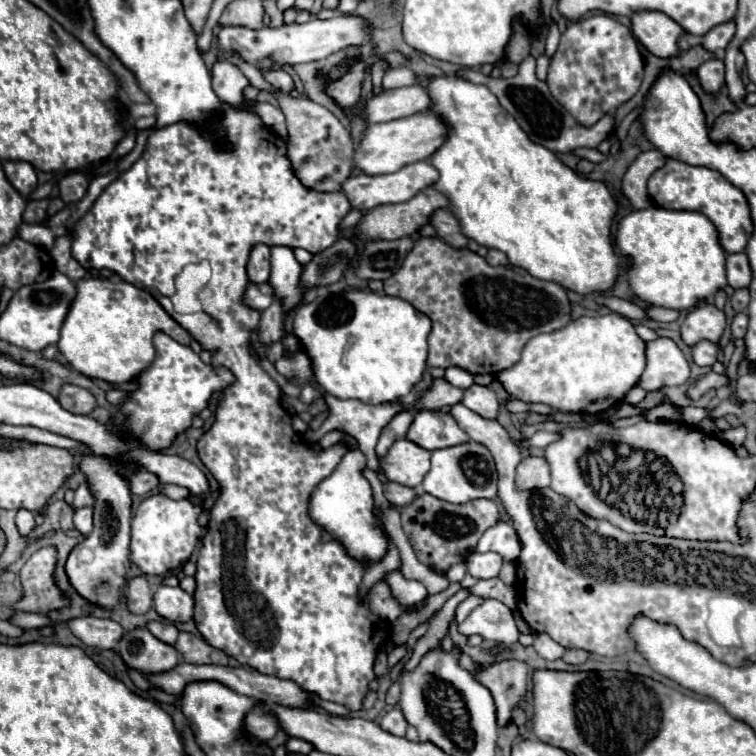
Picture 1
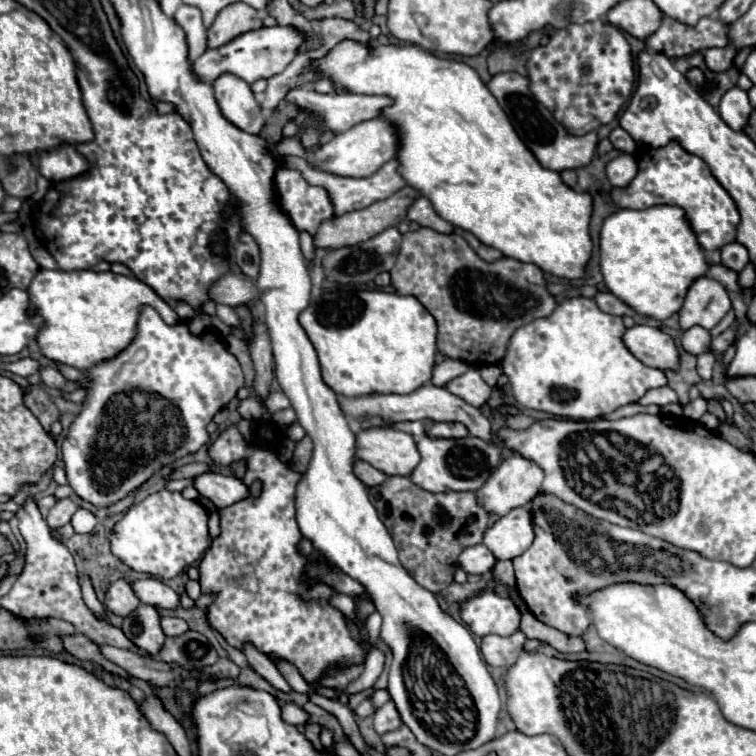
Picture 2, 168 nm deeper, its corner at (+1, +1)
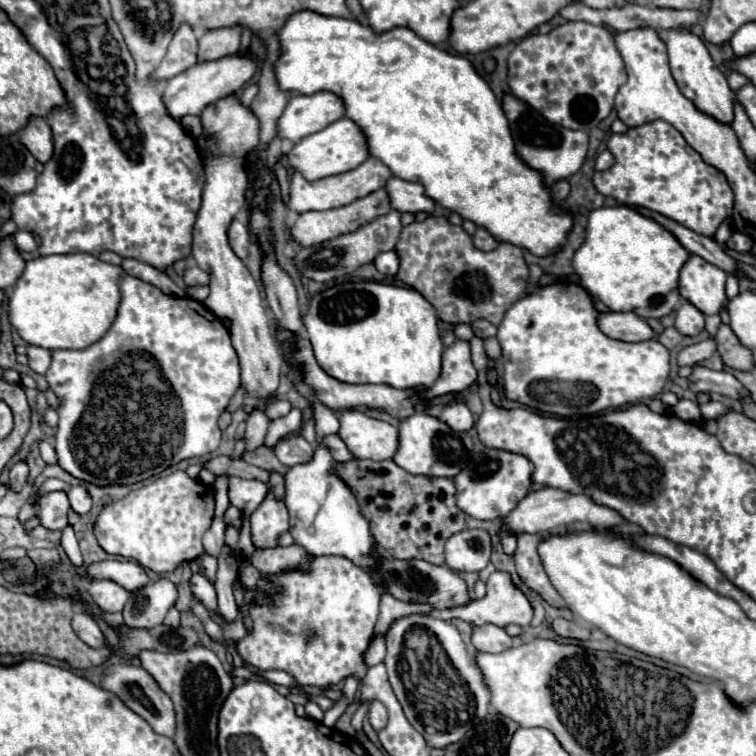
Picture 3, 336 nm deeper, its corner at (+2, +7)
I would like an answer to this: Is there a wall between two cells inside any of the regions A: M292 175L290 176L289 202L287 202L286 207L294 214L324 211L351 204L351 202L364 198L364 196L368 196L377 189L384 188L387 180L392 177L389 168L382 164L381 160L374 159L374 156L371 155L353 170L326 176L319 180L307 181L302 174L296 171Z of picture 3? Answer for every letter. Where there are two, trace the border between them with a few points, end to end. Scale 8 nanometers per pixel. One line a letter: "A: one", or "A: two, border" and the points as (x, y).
A: one

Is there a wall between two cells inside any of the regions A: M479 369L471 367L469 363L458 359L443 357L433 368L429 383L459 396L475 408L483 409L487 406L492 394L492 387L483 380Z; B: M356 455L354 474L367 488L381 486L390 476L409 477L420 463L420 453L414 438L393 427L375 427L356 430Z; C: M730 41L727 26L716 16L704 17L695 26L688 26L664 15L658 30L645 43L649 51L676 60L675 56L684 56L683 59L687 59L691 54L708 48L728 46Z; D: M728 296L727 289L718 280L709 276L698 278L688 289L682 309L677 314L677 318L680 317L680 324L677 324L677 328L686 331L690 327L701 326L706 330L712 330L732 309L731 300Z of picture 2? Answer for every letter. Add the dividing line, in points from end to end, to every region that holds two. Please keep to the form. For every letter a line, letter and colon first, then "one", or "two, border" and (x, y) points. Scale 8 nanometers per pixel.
A: two, border (471, 367), (454, 377), (446, 386)
B: two, border (358, 459), (366, 461), (389, 476)
C: one
D: one

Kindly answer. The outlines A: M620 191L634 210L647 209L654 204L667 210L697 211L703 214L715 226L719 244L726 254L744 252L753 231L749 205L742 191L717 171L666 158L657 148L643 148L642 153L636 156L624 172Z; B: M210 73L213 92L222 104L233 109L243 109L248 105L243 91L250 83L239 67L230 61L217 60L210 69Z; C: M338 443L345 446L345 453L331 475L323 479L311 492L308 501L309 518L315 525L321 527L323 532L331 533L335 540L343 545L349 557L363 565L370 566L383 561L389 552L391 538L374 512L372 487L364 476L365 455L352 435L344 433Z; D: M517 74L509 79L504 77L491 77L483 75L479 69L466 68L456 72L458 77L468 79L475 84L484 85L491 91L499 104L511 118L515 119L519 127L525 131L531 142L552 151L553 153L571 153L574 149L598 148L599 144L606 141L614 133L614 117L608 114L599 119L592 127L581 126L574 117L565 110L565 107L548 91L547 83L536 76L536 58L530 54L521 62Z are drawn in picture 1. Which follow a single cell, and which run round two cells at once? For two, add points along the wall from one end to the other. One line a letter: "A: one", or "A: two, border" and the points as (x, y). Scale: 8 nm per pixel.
A: two, border (666, 158), (664, 163), (646, 180), (646, 192), (652, 203)
B: one
C: one
D: one

